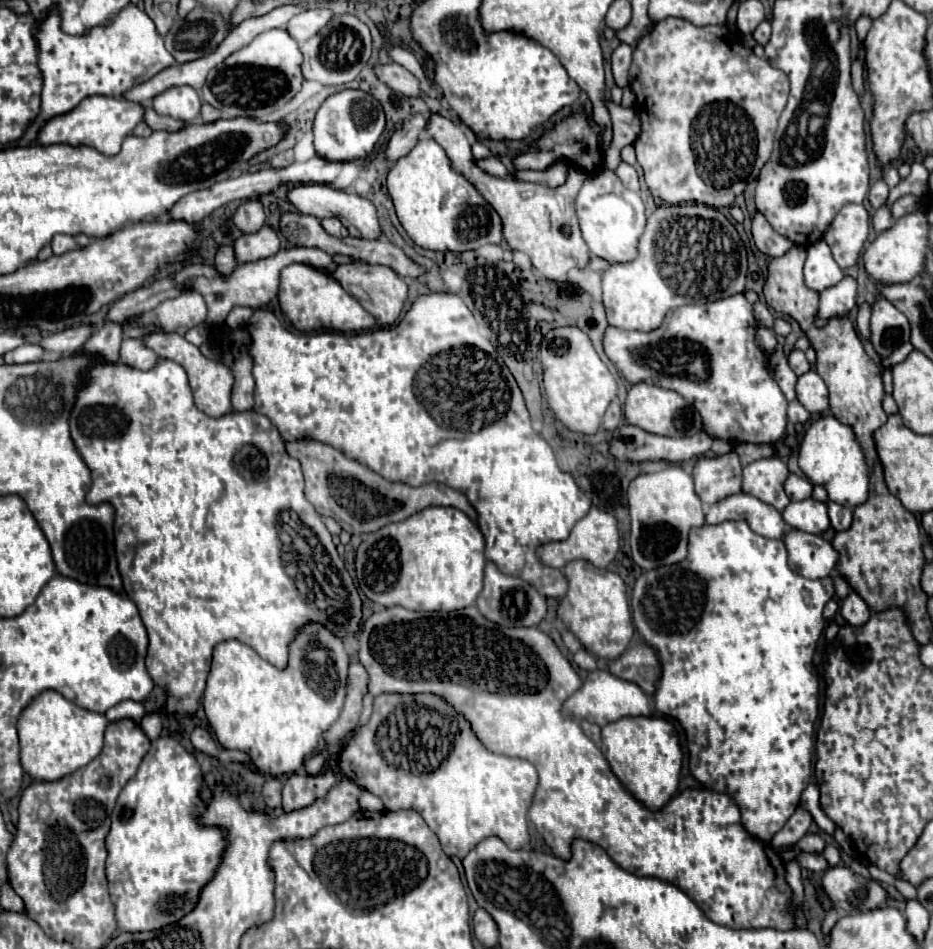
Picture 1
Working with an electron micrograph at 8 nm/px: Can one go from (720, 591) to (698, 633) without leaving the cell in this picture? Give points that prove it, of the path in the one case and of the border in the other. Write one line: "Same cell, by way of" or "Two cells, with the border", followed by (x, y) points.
Same cell, by way of (706, 615)

